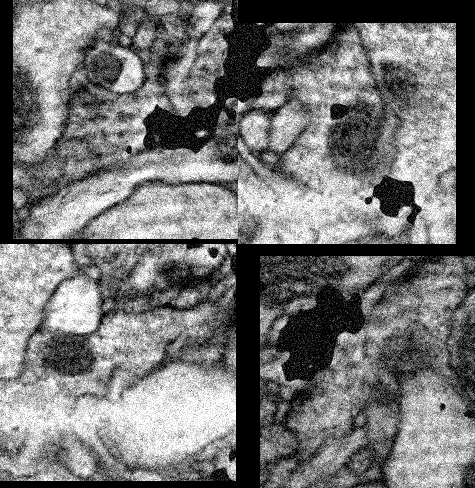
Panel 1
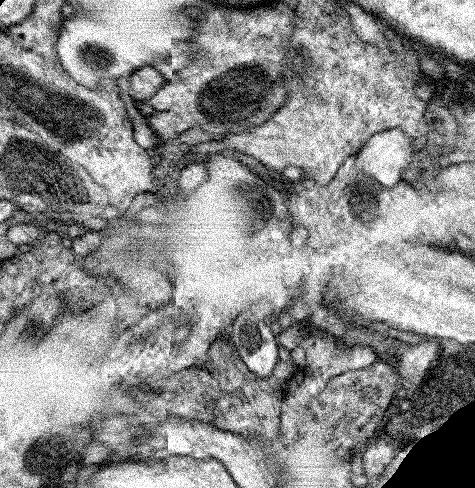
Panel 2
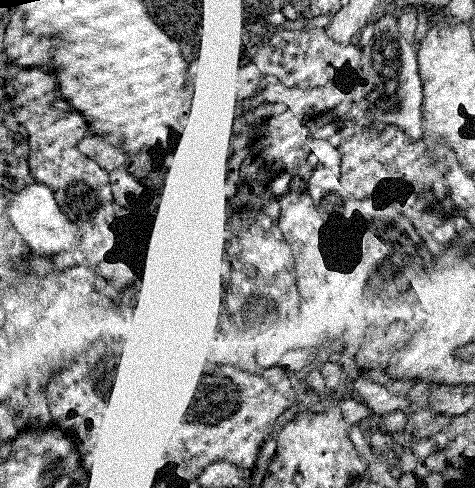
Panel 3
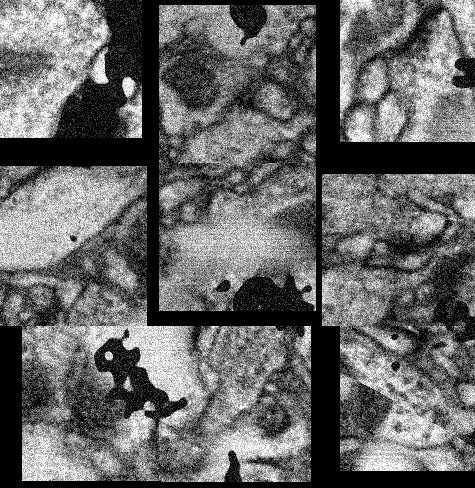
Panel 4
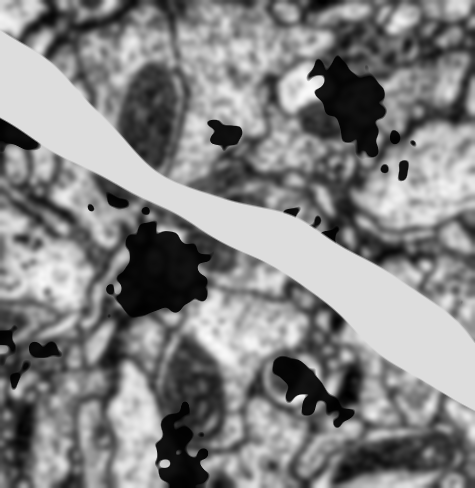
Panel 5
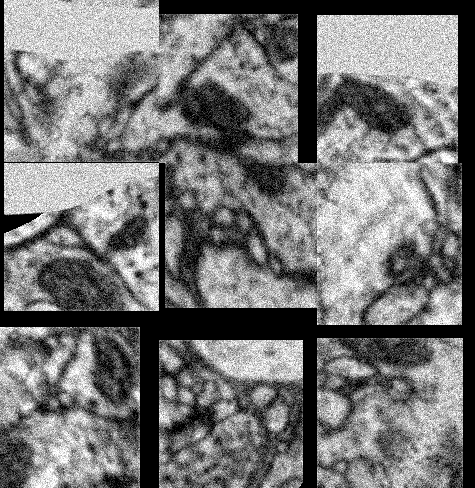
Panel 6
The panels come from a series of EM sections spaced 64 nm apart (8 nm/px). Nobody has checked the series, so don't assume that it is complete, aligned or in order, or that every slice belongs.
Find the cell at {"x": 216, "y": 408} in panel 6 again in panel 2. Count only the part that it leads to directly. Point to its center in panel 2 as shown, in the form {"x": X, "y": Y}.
{"x": 360, "y": 358}

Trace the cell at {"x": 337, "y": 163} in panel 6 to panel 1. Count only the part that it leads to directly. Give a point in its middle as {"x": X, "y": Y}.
{"x": 364, "y": 460}

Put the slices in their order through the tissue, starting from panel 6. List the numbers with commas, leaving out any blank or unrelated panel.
6, 4, 1, 2, 5, 3

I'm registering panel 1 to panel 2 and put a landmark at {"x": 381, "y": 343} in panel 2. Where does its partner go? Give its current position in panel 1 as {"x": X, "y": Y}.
{"x": 190, "y": 471}

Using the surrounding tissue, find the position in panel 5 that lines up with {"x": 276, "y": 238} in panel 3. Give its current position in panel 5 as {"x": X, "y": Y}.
{"x": 283, "y": 294}

